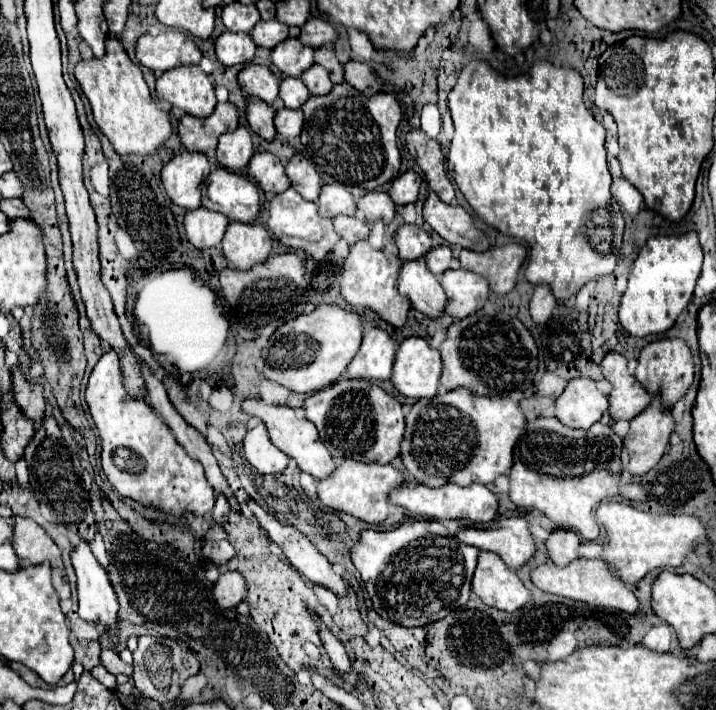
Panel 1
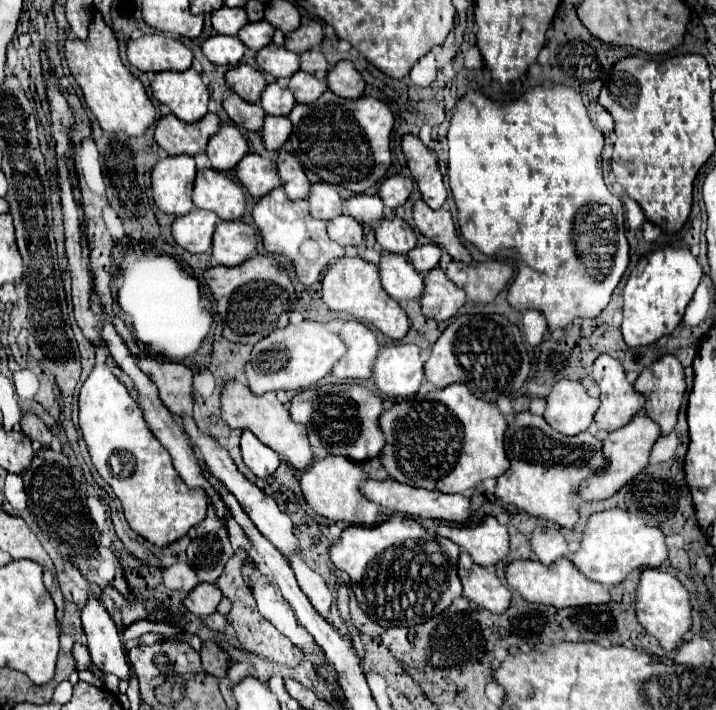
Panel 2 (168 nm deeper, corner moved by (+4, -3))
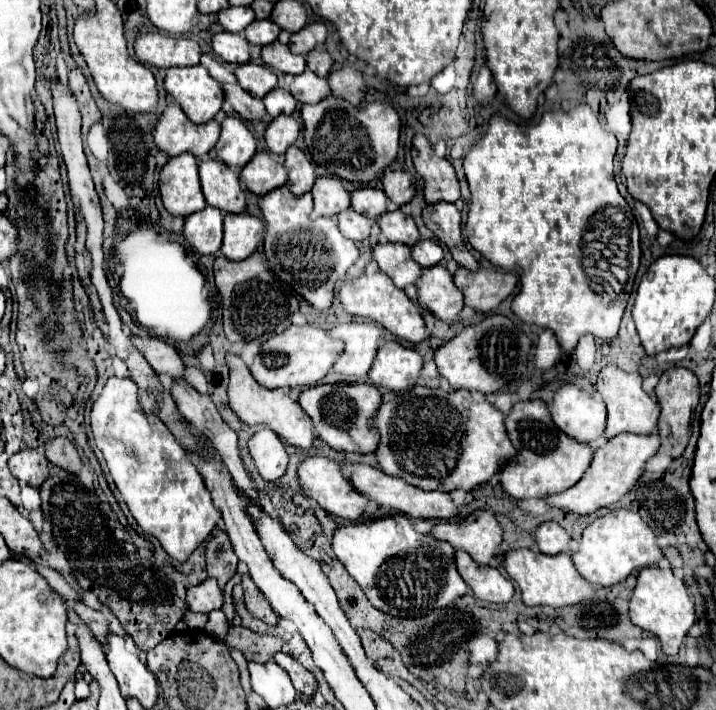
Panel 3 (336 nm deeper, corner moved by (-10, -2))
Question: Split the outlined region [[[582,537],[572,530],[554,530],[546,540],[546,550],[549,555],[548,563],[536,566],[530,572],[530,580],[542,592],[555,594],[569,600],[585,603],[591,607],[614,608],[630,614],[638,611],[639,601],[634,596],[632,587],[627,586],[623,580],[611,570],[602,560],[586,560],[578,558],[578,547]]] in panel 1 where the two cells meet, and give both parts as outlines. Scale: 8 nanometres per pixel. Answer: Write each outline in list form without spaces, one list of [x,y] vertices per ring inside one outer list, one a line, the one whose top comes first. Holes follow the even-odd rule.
[[[554,530],[550,532],[546,540],[546,550],[549,561],[555,566],[564,567],[580,556],[578,547],[581,545],[582,537],[572,530]]]
[[[576,558],[564,567],[555,566],[551,562],[544,563],[530,572],[530,580],[542,592],[569,598],[578,603],[585,603],[587,606],[614,608],[630,614],[638,611],[639,601],[634,596],[632,587],[627,586],[604,561],[599,559]]]

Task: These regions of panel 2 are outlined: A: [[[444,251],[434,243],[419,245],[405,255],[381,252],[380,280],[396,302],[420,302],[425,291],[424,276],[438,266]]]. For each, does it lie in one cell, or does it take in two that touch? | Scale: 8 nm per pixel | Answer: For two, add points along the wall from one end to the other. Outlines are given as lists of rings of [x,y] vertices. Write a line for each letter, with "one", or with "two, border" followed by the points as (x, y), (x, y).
A: two, border (407, 254), (406, 256), (411, 264), (423, 276)

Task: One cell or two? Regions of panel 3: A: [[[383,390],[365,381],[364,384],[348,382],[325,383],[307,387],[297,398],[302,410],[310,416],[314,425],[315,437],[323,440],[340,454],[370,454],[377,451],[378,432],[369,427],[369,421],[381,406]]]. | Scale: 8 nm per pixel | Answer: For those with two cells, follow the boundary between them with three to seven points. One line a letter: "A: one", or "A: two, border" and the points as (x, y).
A: one

